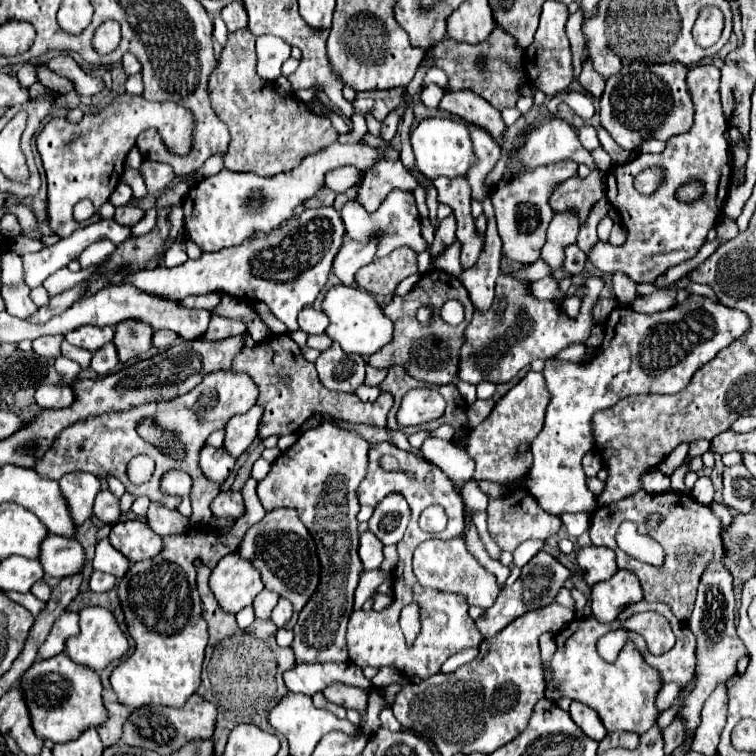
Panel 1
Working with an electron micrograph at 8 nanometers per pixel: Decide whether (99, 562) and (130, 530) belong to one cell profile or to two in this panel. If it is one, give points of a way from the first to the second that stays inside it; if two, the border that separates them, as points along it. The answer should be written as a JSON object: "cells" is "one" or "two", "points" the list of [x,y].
{"cells":"two","points":[[109,537],[112,546],[116,550],[118,550],[118,552],[121,552],[125,556],[125,559],[128,559],[131,563]]}

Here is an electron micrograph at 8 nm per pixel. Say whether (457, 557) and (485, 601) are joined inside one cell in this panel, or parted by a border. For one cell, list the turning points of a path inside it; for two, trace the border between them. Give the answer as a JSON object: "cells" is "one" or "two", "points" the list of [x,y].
{"cells":"one","points":[[481,576]]}

